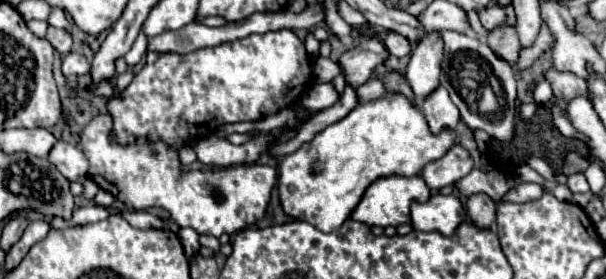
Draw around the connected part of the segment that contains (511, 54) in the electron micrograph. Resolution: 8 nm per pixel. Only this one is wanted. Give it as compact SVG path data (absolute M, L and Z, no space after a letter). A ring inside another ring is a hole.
M494 28L488 36L488 44L494 52L498 52L504 60L516 62L520 46L514 46L514 28Z

